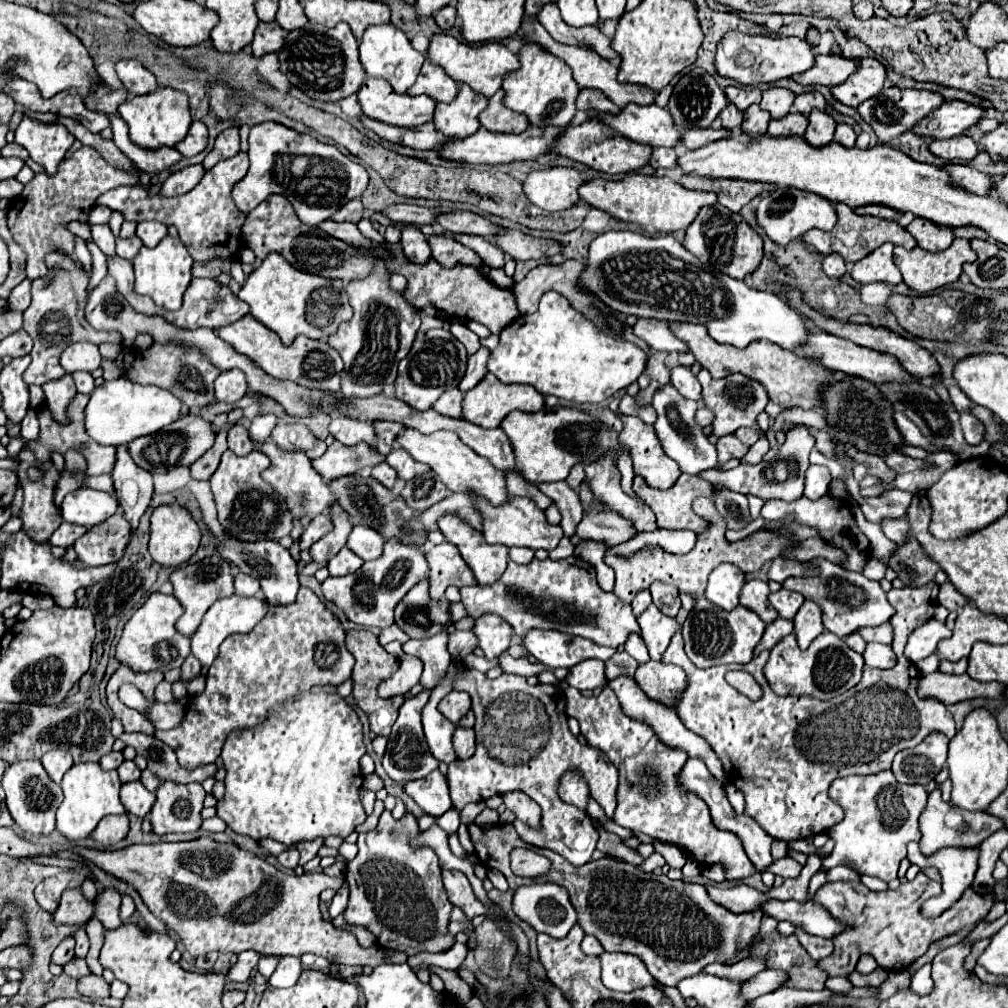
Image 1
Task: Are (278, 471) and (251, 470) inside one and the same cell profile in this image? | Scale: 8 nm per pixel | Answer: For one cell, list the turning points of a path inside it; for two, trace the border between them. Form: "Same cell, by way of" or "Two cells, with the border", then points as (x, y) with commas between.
Two cells, with the border (254, 449), (256, 451), (262, 452), (265, 456), (268, 456), (268, 468), (261, 474), (261, 476), (274, 488), (275, 494)

